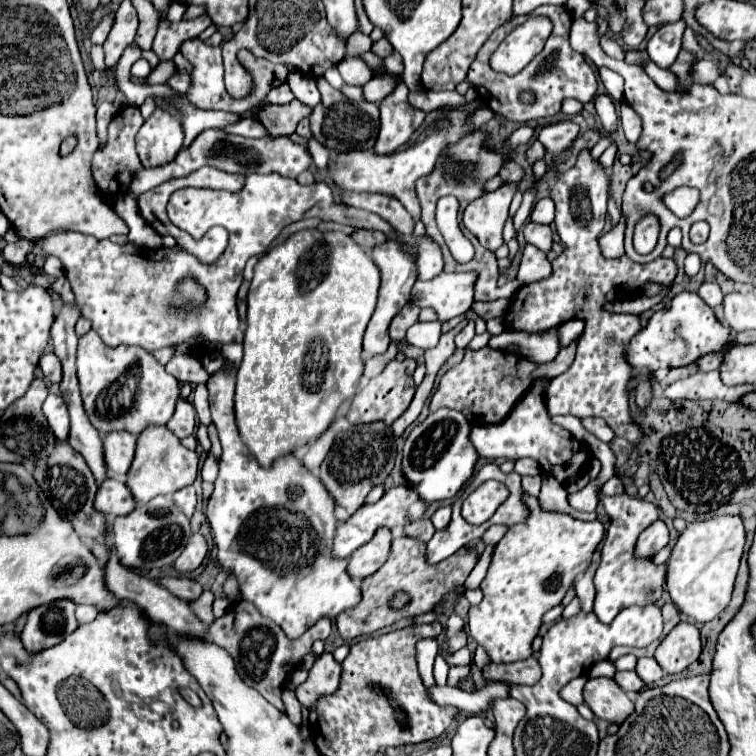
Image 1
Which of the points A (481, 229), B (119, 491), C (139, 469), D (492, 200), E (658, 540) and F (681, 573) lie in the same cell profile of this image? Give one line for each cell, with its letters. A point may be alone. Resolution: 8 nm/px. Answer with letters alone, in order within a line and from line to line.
A D
B
C
E
F

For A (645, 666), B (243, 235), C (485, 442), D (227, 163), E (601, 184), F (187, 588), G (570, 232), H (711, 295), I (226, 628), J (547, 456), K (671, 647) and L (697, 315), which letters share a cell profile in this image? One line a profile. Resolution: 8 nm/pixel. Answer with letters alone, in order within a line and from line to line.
A
B
C J
D
E G
F
H
I
K
L

